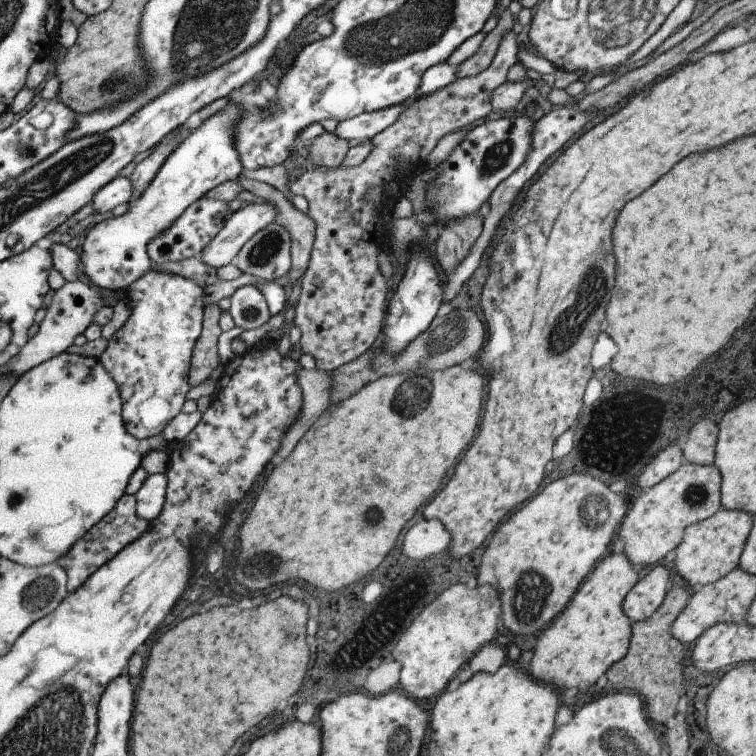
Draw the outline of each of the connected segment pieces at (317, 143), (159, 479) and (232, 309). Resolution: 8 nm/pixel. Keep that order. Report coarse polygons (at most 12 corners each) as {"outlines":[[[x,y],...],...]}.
{"outlines":[[[325,131],[311,140],[306,164],[320,169],[341,166],[346,140]],[[150,471],[134,494],[137,518],[147,521],[163,506],[167,480]],[[244,285],[229,297],[234,326],[249,330],[265,324],[264,294]]]}

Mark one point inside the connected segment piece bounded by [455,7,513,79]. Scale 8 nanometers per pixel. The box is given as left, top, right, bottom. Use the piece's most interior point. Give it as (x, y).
(473, 65)

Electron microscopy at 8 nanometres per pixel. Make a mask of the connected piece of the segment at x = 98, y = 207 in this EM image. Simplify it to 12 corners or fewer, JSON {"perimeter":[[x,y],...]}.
{"perimeter":[[115,177],[90,200],[94,212],[129,203],[134,190],[127,177]]}

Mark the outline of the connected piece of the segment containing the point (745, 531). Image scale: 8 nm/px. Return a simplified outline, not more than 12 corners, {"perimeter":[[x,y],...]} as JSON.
{"perimeter":[[752,516],[684,528],[673,566],[694,591],[737,567]]}

